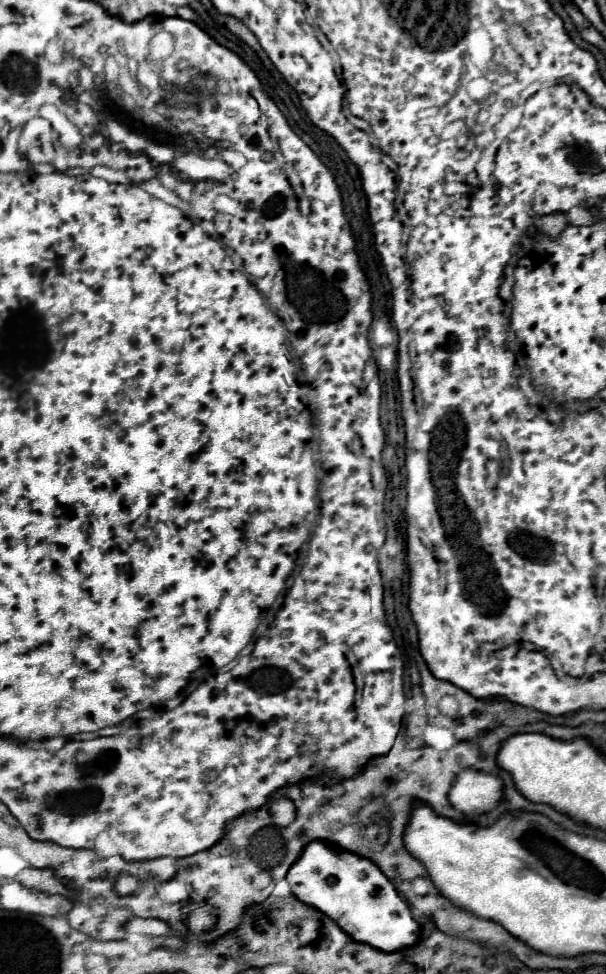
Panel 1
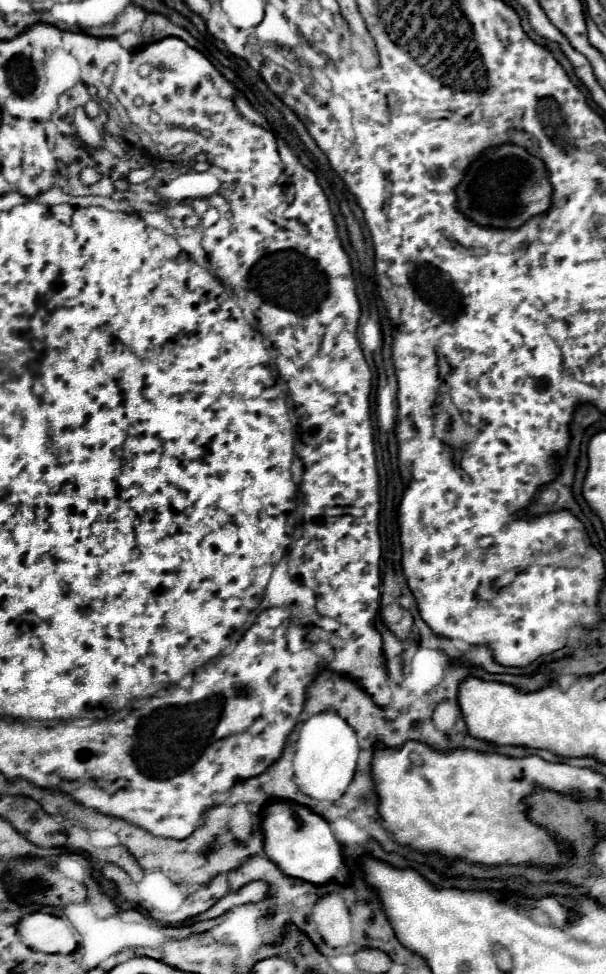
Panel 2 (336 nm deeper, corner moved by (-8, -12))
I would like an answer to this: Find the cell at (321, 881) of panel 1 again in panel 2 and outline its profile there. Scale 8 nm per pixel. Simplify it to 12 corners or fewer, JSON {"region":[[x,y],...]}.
{"region":[[292,802],[262,812],[266,856],[286,876],[350,884],[322,816]]}

